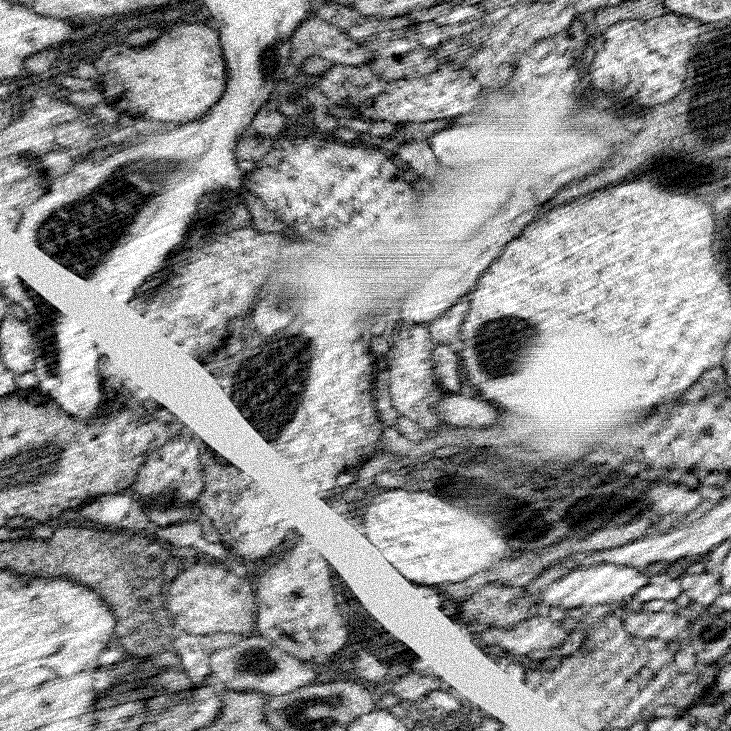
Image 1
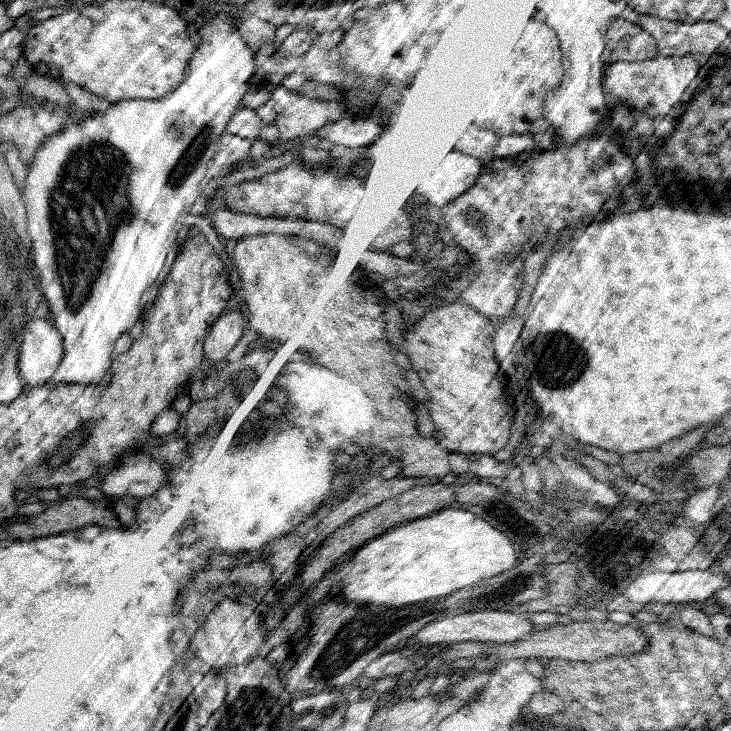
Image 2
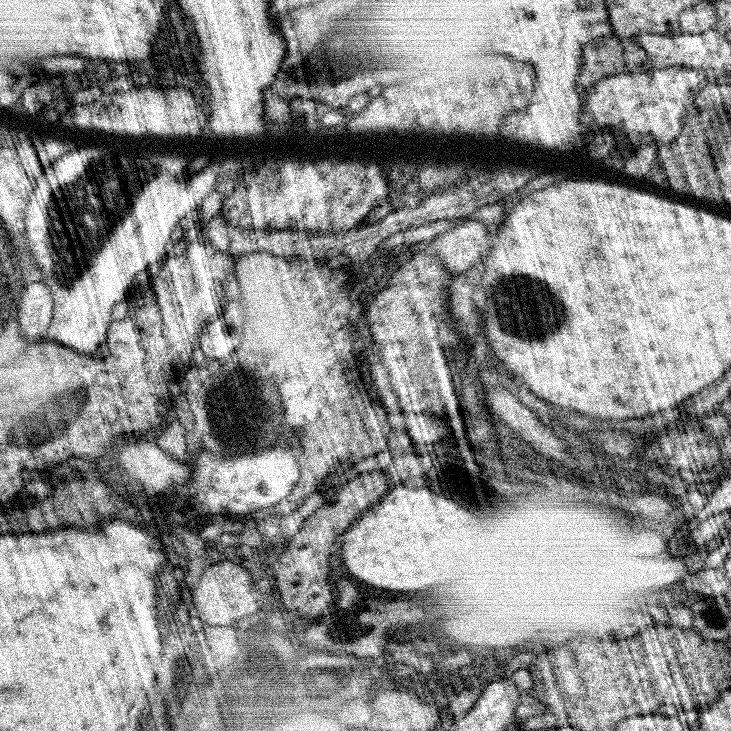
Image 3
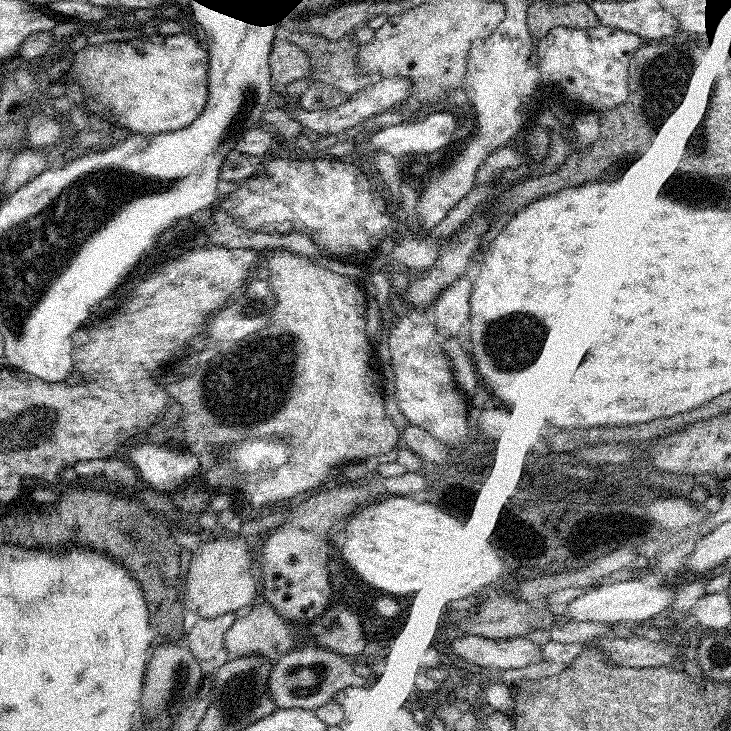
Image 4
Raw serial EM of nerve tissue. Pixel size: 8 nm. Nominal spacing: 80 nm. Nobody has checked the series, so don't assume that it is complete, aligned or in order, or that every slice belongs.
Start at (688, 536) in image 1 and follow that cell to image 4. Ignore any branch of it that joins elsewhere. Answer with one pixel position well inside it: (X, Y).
(716, 548)

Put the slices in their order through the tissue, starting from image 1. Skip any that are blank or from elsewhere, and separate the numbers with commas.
1, 4, 3, 2

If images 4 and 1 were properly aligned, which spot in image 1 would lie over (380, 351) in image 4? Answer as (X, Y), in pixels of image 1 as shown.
(382, 351)

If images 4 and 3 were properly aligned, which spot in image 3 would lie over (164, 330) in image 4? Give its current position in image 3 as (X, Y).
(175, 326)

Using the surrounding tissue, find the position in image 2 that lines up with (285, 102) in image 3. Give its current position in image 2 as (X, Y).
(276, 26)

